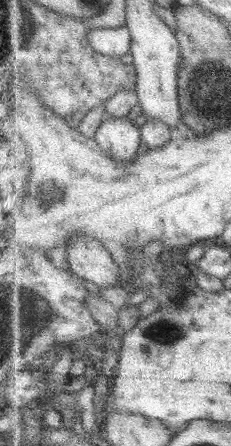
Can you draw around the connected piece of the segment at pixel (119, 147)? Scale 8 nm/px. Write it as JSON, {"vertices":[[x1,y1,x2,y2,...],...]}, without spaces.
{"vertices":[[106,116,98,129,95,139,121,163,137,160,139,152,146,149,142,128,130,118]]}

